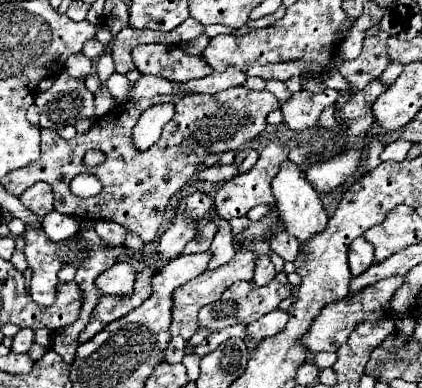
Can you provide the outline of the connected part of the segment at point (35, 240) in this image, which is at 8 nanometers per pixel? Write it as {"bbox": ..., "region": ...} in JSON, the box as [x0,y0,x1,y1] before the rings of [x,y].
{"bbox":[24,226,84,306],"region":[[[26,226],[24,240],[26,240],[24,254],[28,258],[28,266],[34,272],[30,280],[30,294],[34,302],[42,306],[52,306],[56,298],[58,270],[62,268],[62,264],[68,264],[74,258],[82,256],[84,250],[74,240],[52,242],[42,228]]]}

